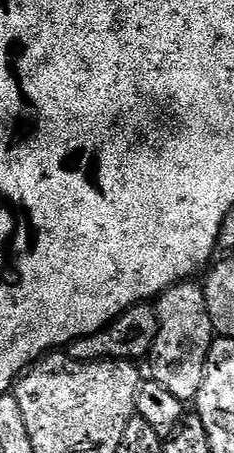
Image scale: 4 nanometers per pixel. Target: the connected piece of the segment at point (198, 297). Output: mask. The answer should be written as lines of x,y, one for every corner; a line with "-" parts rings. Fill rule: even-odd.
195,281
174,283
168,291
158,296
157,310
159,332
149,356
150,378
165,385
173,397
187,405
197,397
197,393
201,393
201,381
205,381
205,361
209,357
213,338
202,286

